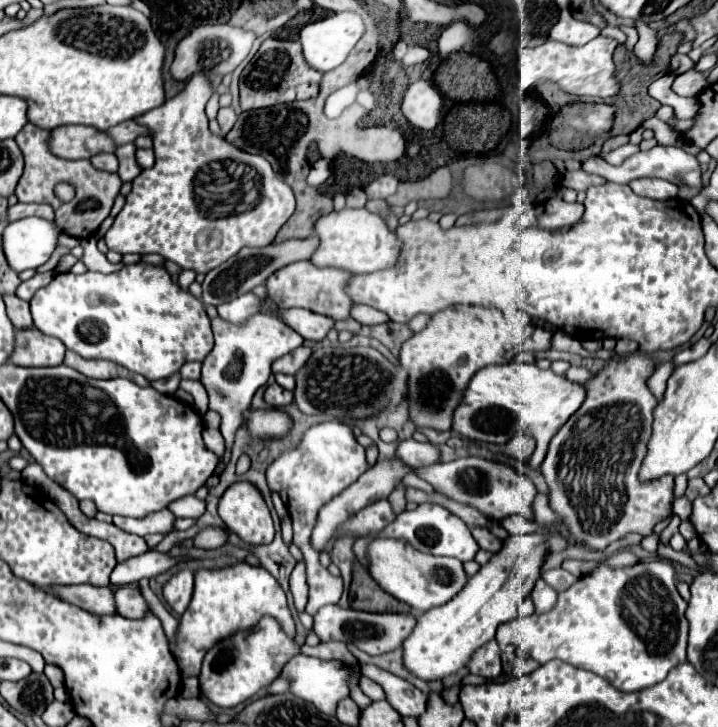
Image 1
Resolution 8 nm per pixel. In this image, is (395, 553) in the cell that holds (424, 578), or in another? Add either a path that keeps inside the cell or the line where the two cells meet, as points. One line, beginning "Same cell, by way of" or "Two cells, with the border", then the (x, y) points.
Same cell, by way of (410, 569)

